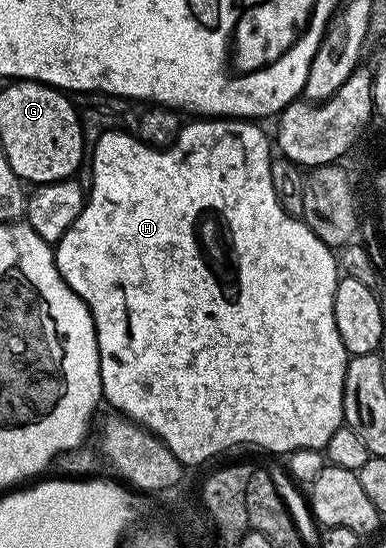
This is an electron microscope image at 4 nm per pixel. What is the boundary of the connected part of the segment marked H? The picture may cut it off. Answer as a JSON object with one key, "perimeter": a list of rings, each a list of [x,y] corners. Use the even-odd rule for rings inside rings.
{"perimeter":[[[193,119],[193,120],[190,120],[190,121],[193,121],[193,122],[191,122],[191,123],[190,123],[190,125],[189,125],[189,122],[188,122],[188,123],[185,123],[185,124],[182,124],[182,127],[181,127],[181,133],[180,133],[180,134],[179,134],[179,136],[177,136],[177,139],[176,139],[176,141],[174,141],[174,142],[173,142],[173,144],[172,144],[172,145],[170,145],[170,146],[168,146],[168,147],[166,147],[166,148],[164,148],[164,149],[157,149],[157,148],[156,148],[156,147],[155,147],[155,146],[154,146],[154,145],[145,145],[145,144],[144,144],[144,143],[142,143],[142,141],[140,141],[140,139],[138,139],[138,138],[137,138],[137,137],[136,137],[136,135],[134,135],[134,134],[133,134],[133,133],[132,133],[132,132],[129,132],[129,133],[120,133],[120,131],[121,131],[121,129],[120,129],[120,128],[117,128],[117,127],[116,127],[116,128],[110,128],[110,129],[109,129],[109,130],[108,130],[108,131],[105,131],[105,132],[102,132],[102,133],[101,133],[101,134],[100,134],[100,137],[99,137],[99,139],[98,139],[98,141],[97,141],[97,142],[95,142],[95,144],[94,144],[94,145],[92,145],[92,147],[91,147],[91,161],[92,161],[92,157],[93,157],[93,186],[92,186],[92,185],[91,185],[91,184],[90,184],[90,185],[89,185],[89,186],[88,186],[88,189],[87,189],[87,196],[86,196],[86,198],[85,198],[85,206],[84,206],[84,207],[83,207],[83,211],[82,211],[82,212],[81,212],[81,214],[80,214],[80,215],[79,215],[79,219],[75,219],[75,223],[71,223],[71,231],[67,231],[67,235],[63,235],[63,239],[62,239],[62,240],[61,240],[61,241],[58,241],[58,242],[56,242],[56,245],[55,245],[55,256],[56,256],[56,258],[57,258],[57,270],[59,270],[59,271],[60,271],[60,272],[61,272],[61,274],[62,274],[62,275],[63,275],[63,279],[64,279],[64,280],[65,280],[65,282],[66,282],[66,283],[67,283],[67,284],[69,284],[69,286],[70,286],[70,287],[71,287],[71,291],[75,291],[75,295],[79,295],[79,299],[83,299],[83,303],[84,303],[84,304],[85,304],[85,306],[86,306],[86,307],[88,307],[88,309],[89,309],[89,314],[91,314],[91,315],[92,315],[92,317],[93,317],[93,326],[94,326],[94,327],[95,327],[95,335],[96,335],[96,336],[97,336],[97,346],[98,346],[98,347],[99,347],[99,371],[100,371],[100,372],[101,372],[101,392],[102,392],[102,394],[103,394],[103,397],[104,397],[104,400],[105,400],[105,401],[106,401],[106,402],[107,402],[107,405],[108,405],[108,401],[109,401],[109,406],[108,406],[108,408],[109,408],[109,409],[110,409],[110,410],[113,410],[113,411],[116,411],[116,412],[118,412],[118,413],[120,413],[120,414],[121,414],[121,416],[122,416],[122,417],[128,417],[128,418],[129,418],[129,420],[131,420],[131,421],[135,421],[135,422],[137,422],[137,424],[138,424],[138,425],[140,425],[140,426],[141,426],[141,428],[142,428],[142,429],[148,429],[148,430],[149,430],[149,432],[150,432],[150,433],[154,433],[154,435],[156,435],[156,437],[158,437],[158,438],[159,438],[159,440],[160,440],[160,441],[162,441],[162,443],[163,443],[163,444],[165,444],[165,446],[167,446],[167,448],[169,448],[169,449],[170,449],[170,451],[171,451],[171,452],[172,452],[172,453],[174,453],[174,454],[175,454],[175,455],[176,455],[176,457],[178,457],[178,458],[179,458],[179,459],[180,459],[180,461],[181,461],[181,464],[182,464],[182,466],[185,466],[185,467],[189,467],[189,465],[201,465],[201,464],[203,464],[203,463],[204,463],[204,461],[205,461],[205,460],[207,460],[207,459],[208,459],[208,457],[213,457],[213,456],[215,456],[215,455],[216,455],[216,453],[221,453],[221,452],[223,452],[223,451],[224,451],[224,449],[233,449],[233,448],[235,448],[235,447],[236,447],[236,445],[258,445],[258,447],[259,447],[259,448],[261,448],[261,449],[270,449],[270,451],[271,451],[271,452],[273,452],[273,453],[282,453],[282,455],[288,455],[288,454],[291,454],[291,453],[293,453],[293,452],[295,452],[295,450],[296,450],[296,449],[319,449],[319,450],[324,450],[324,448],[325,448],[325,445],[326,445],[326,444],[327,444],[327,443],[328,443],[328,442],[329,442],[329,440],[330,440],[330,439],[331,439],[331,435],[335,435],[335,431],[336,431],[336,430],[337,430],[337,429],[339,429],[339,428],[342,428],[342,425],[343,425],[343,422],[344,422],[344,419],[345,419],[345,412],[344,412],[344,411],[343,411],[343,387],[344,387],[344,386],[345,386],[345,369],[346,369],[346,368],[347,368],[347,366],[349,366],[349,358],[350,358],[350,354],[348,354],[348,353],[346,353],[346,351],[345,351],[345,348],[344,348],[344,347],[343,347],[343,339],[339,339],[339,327],[335,327],[335,311],[334,311],[334,310],[333,310],[333,296],[334,296],[334,295],[335,295],[335,291],[336,291],[336,290],[337,290],[337,283],[338,283],[338,280],[339,280],[339,261],[338,261],[338,258],[337,258],[337,257],[336,257],[336,256],[335,256],[335,253],[334,253],[334,250],[333,250],[333,249],[332,249],[332,248],[330,248],[330,246],[328,246],[328,245],[324,245],[324,244],[323,244],[323,243],[322,243],[322,241],[321,241],[321,240],[320,240],[320,239],[319,239],[319,238],[317,238],[317,237],[316,237],[316,235],[315,235],[315,234],[314,234],[314,233],[313,233],[313,232],[311,232],[311,230],[310,230],[310,229],[309,229],[309,226],[308,226],[308,225],[306,225],[306,224],[305,224],[305,222],[304,222],[304,220],[301,220],[301,219],[298,219],[298,218],[297,218],[297,217],[296,217],[296,216],[293,216],[293,215],[291,215],[291,214],[289,214],[289,213],[285,213],[285,211],[284,211],[284,209],[283,209],[283,207],[282,207],[282,206],[281,206],[281,205],[280,205],[280,201],[279,201],[279,199],[278,199],[278,198],[277,198],[277,195],[276,195],[276,191],[275,191],[275,187],[273,187],[273,186],[272,186],[272,160],[271,160],[271,154],[270,154],[270,155],[269,155],[269,145],[270,145],[270,149],[271,149],[271,137],[270,137],[270,134],[269,134],[269,137],[268,137],[268,135],[267,135],[267,134],[265,134],[265,133],[264,133],[264,131],[263,131],[263,130],[261,130],[261,129],[260,129],[260,127],[259,127],[259,126],[257,126],[257,125],[260,125],[260,124],[257,124],[257,123],[254,123],[254,122],[253,122],[253,121],[252,121],[252,120],[249,120],[249,119]]]}

